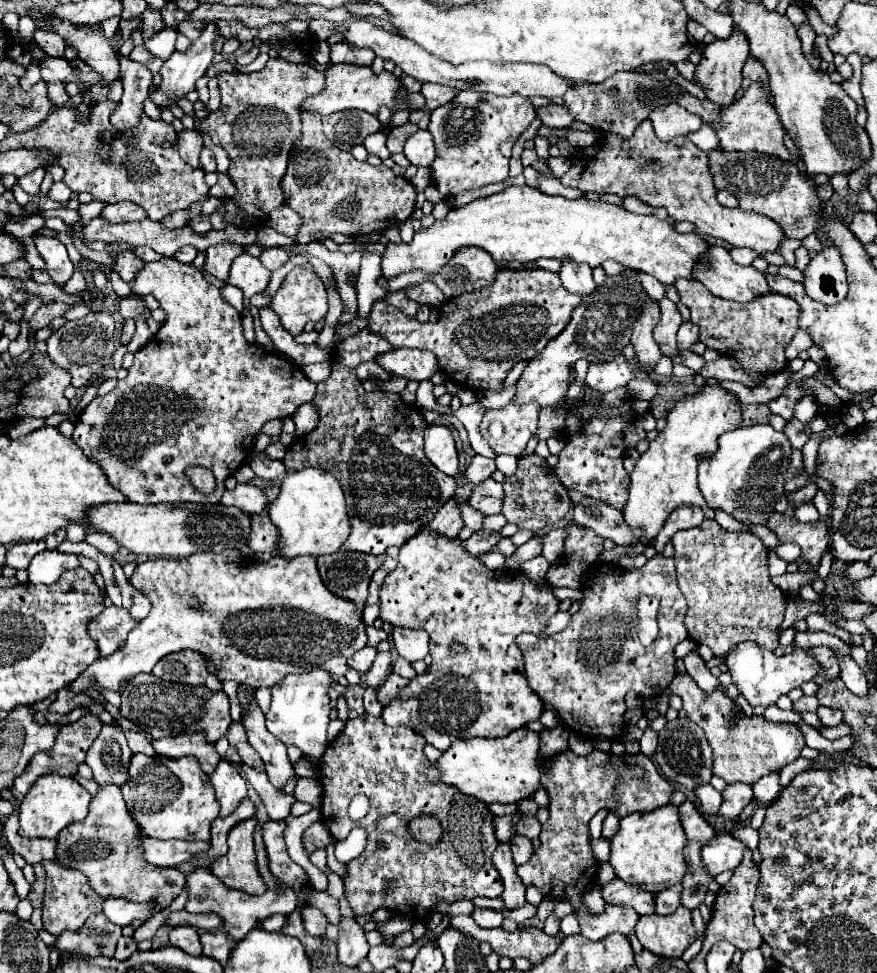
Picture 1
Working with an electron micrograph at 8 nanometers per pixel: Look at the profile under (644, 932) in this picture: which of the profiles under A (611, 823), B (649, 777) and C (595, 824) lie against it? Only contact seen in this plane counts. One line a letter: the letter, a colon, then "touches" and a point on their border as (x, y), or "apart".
A: apart
B: touches (636, 924)
C: apart

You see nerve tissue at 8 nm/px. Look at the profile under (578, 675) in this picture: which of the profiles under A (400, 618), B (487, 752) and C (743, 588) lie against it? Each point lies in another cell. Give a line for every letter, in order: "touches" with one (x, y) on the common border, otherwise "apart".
A: touches (523, 664)
B: touches (565, 726)
C: touches (682, 594)

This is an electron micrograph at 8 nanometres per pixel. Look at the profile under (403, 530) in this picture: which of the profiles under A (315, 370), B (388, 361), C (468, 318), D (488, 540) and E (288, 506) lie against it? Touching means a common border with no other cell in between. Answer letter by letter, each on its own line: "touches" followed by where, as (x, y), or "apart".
A: touches (328, 375)
B: touches (382, 353)
C: touches (380, 336)
D: apart
E: touches (342, 492)

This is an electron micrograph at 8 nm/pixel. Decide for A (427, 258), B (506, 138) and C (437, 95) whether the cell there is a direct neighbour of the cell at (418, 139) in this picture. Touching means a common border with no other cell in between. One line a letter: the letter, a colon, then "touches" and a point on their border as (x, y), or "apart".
A: apart
B: touches (433, 145)
C: apart

